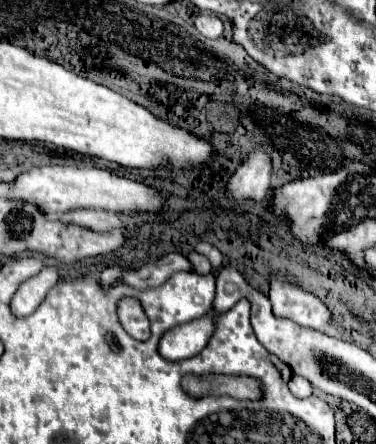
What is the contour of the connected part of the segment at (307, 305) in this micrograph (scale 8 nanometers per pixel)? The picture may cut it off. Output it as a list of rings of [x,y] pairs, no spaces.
[[[282,275],[272,277],[268,297],[274,315],[280,319],[290,319],[298,325],[312,327],[318,331],[324,331],[326,323],[330,323],[330,309],[316,295],[288,283]]]

